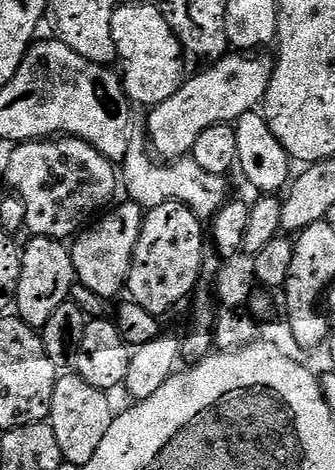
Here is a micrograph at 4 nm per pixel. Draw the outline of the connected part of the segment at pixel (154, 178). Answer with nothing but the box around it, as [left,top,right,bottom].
[123,139,230,218]

